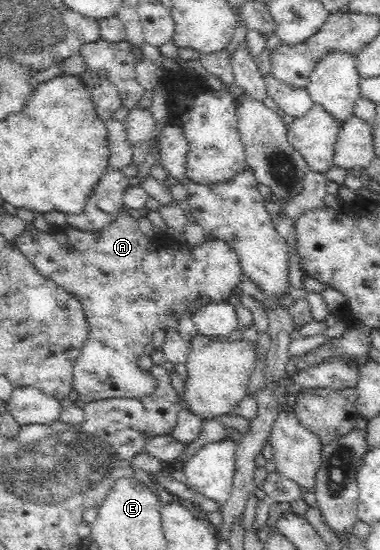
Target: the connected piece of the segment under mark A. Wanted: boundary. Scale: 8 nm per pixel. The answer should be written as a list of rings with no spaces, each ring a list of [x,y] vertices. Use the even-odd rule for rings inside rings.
[[[123,207],[118,218],[110,223],[109,227],[101,231],[91,233],[80,232],[77,230],[70,230],[68,225],[66,225],[64,228],[68,229],[67,233],[48,235],[35,230],[32,231],[32,233],[26,231],[26,233],[21,234],[17,238],[16,247],[34,269],[40,273],[40,276],[49,279],[51,283],[60,287],[61,291],[66,292],[69,297],[74,297],[82,305],[87,323],[87,334],[85,340],[82,342],[80,355],[75,360],[73,366],[73,386],[78,391],[80,395],[79,398],[84,398],[89,402],[114,398],[140,398],[141,396],[150,394],[152,387],[155,387],[155,383],[152,382],[152,378],[150,378],[149,374],[138,371],[137,363],[140,356],[144,355],[144,349],[151,343],[152,333],[156,333],[156,331],[164,331],[164,333],[174,331],[176,327],[178,327],[180,317],[188,310],[190,303],[201,297],[210,299],[210,302],[228,302],[230,297],[241,294],[240,285],[242,285],[242,281],[247,278],[243,271],[240,257],[236,249],[232,247],[230,243],[208,237],[206,241],[200,243],[200,245],[193,245],[187,242],[184,242],[184,245],[176,245],[176,242],[173,242],[168,243],[168,247],[166,247],[166,245],[162,245],[162,243],[156,243],[154,238],[151,239],[151,237],[147,237],[147,235],[141,231],[139,227],[139,219],[141,216],[141,211]]]

